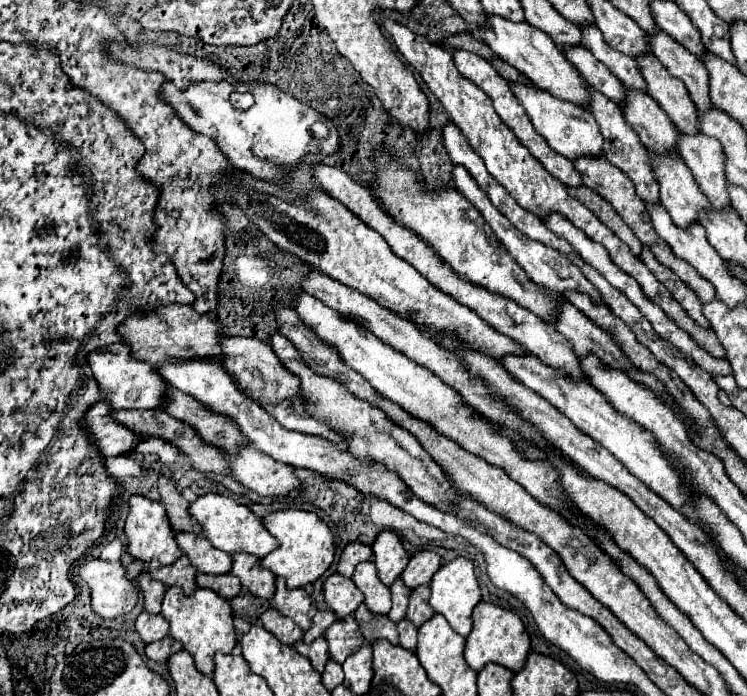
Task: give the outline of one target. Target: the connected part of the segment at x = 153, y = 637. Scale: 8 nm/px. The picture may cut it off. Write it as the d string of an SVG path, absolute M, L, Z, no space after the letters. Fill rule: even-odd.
M141 611L135 621L135 631L145 643L159 641L169 633L169 625L163 615L149 615L147 611Z

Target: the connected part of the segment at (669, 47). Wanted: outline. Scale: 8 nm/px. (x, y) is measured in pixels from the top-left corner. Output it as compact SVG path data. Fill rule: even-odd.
M661 29L657 33L647 33L647 39L649 39L649 49L663 63L663 67L673 77L685 83L693 103L697 107L711 107L707 89L709 77L705 75L705 67L701 67L701 61Z

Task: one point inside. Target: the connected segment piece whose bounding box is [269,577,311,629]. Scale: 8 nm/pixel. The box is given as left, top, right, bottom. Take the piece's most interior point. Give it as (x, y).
(294, 603)

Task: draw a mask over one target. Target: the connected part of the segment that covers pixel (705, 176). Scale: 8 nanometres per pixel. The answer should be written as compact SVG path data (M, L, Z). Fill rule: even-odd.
M679 133L677 153L691 169L699 189L709 197L711 207L729 207L729 195L725 191L723 155L717 139L703 133Z

